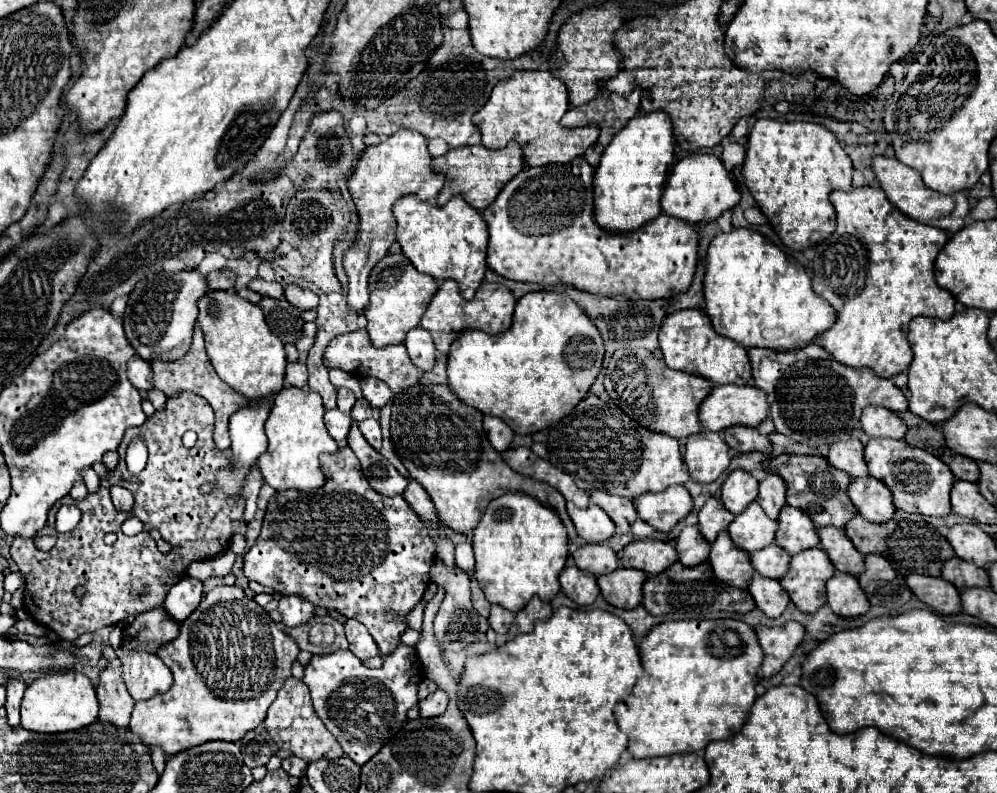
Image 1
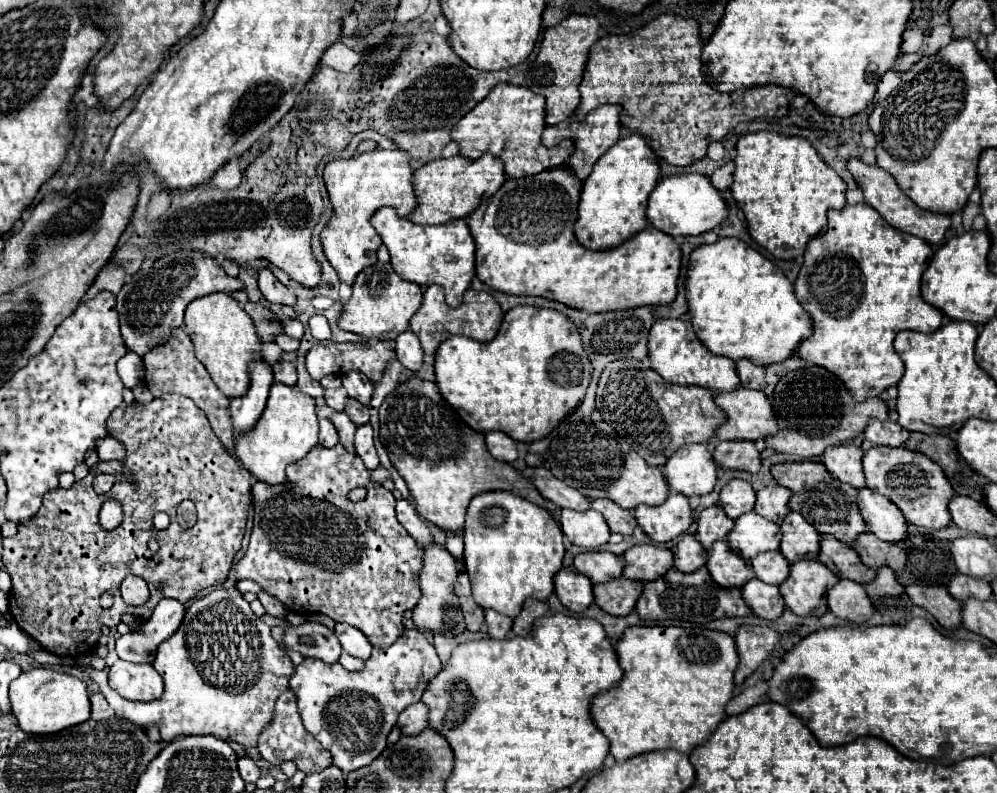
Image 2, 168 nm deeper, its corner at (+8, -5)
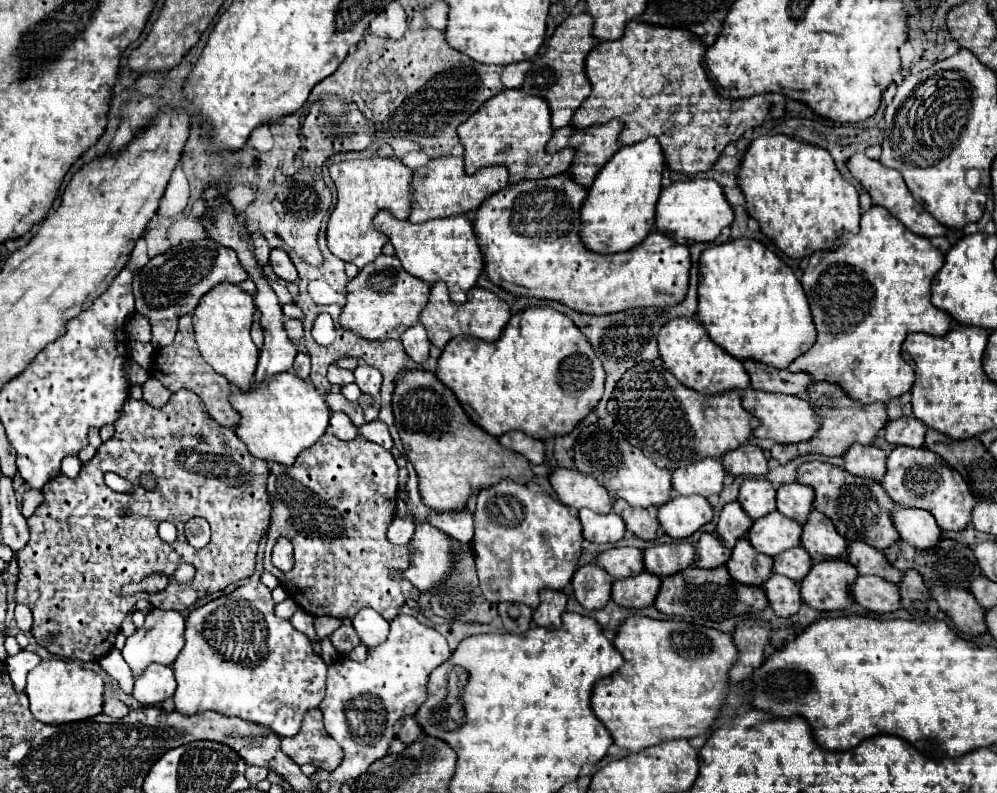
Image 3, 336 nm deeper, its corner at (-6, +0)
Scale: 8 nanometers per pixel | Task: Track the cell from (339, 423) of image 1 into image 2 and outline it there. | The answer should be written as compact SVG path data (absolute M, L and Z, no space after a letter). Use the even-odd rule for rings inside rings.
M320 420L320 444L324 448L332 448L338 444L338 432L330 420Z

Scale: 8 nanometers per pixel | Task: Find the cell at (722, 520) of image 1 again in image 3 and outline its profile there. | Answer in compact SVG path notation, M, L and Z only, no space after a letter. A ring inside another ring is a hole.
M732 501L728 505L724 505L720 517L718 517L718 527L716 527L716 535L720 537L720 541L732 549L736 545L736 541L740 537L744 537L748 533L752 525L752 519L746 517L746 513L742 511L738 501Z

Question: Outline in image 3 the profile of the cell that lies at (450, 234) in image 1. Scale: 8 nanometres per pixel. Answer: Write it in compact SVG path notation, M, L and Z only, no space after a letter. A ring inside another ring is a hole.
M380 211L374 217L374 227L384 235L388 235L390 243L396 249L398 259L402 261L402 267L408 273L430 285L436 281L444 281L450 289L450 299L454 303L466 301L468 289L476 285L480 273L484 271L482 249L478 245L472 221L466 215L432 219L426 223L410 223L408 219L398 221L390 211Z

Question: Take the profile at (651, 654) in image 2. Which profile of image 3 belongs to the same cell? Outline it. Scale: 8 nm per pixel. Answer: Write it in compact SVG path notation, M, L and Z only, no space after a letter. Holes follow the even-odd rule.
M642 615L628 617L614 639L614 647L622 653L624 665L610 677L600 679L592 691L592 711L610 731L614 743L622 749L638 753L646 747L670 741L706 735L728 697L728 673L736 663L738 649L730 633L692 625L684 621L658 621Z

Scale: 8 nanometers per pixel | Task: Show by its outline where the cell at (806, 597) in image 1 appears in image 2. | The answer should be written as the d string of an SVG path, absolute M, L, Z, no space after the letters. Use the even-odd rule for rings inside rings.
M806 558L790 568L790 576L780 584L786 608L798 616L822 616L828 612L826 592L838 582L836 574L828 570L820 560Z

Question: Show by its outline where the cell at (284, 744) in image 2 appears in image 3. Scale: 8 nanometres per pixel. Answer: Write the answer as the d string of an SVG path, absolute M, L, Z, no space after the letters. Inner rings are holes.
M318 707L306 711L302 727L294 737L282 737L280 749L294 763L312 763L314 767L324 771L334 771L344 757L340 745L324 731L322 711Z

